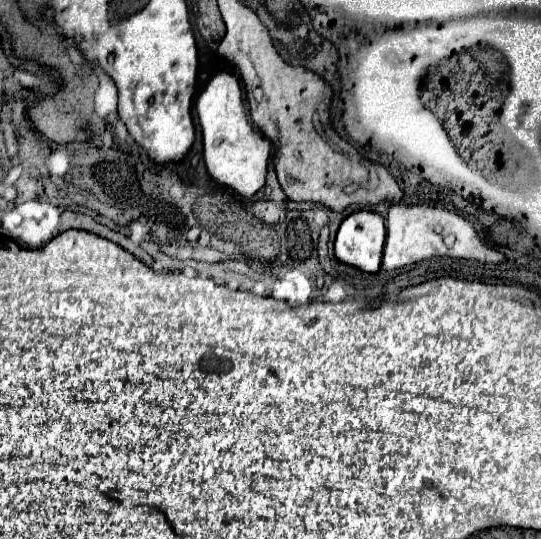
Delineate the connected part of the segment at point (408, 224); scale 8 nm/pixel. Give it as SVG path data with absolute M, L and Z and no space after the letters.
M391 204L389 214L387 214L387 238L385 238L381 266L385 270L395 270L395 268L401 268L401 266L407 266L417 260L425 260L425 258L437 256L437 254L479 260L479 262L501 262L503 260L503 256L497 250L487 248L479 240L477 230L463 216L459 216L447 208L439 208L439 206Z

